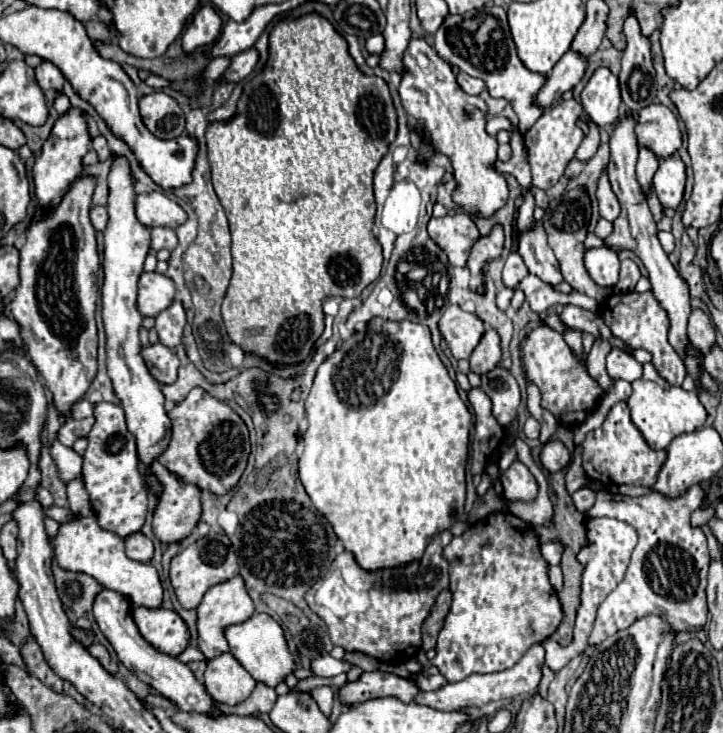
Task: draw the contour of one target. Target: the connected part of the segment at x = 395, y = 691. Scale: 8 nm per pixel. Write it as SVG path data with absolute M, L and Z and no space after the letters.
M362 673L362 677L354 683L346 683L340 687L340 699L346 705L364 703L376 697L396 697L404 703L410 703L412 697L418 693L418 685L414 679L406 679L394 673Z

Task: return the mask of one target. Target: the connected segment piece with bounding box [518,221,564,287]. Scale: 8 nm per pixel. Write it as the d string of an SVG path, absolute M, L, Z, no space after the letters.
M536 221L536 227L532 231L520 235L518 253L522 255L528 271L538 275L550 287L556 287L564 281L562 273L560 273L560 267L558 267L558 259L546 243L546 233L542 231L540 221Z

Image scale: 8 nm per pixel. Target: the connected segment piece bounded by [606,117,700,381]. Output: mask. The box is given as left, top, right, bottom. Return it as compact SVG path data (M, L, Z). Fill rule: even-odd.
M628 117L624 121L618 121L618 125L612 129L610 133L610 165L608 165L608 179L610 179L610 185L612 185L612 191L614 195L618 197L620 201L620 207L622 207L622 213L620 217L614 221L614 233L606 239L606 243L616 249L616 251L622 251L622 249L628 249L628 251L634 251L644 267L648 269L650 273L650 281L652 281L652 291L656 295L656 299L660 301L660 305L668 311L668 317L670 317L670 333L668 333L668 339L672 343L672 347L682 355L682 359L686 361L686 369L688 369L688 375L694 377L694 381L698 379L698 367L700 367L700 359L694 359L694 357L686 357L684 349L686 349L686 321L690 317L690 295L688 295L688 285L686 281L676 273L674 265L668 261L668 255L664 253L660 241L656 239L656 221L648 209L648 203L646 203L646 195L640 187L640 183L636 181L636 173L634 173L634 167L636 167L636 157L638 157L638 141L636 141L636 133L634 133L634 121Z

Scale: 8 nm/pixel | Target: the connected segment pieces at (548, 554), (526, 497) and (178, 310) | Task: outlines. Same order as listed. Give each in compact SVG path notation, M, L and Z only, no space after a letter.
M546 543L542 545L542 557L550 563L550 565L560 565L560 555L562 555L562 547Z
M514 461L502 475L500 475L500 483L502 483L502 499L504 501L534 501L538 495L538 483L532 477L532 473L528 471L526 465L522 465L520 461Z
M174 299L168 309L156 315L156 331L160 341L174 349L176 345L182 343L182 331L186 325L186 311L180 299Z

